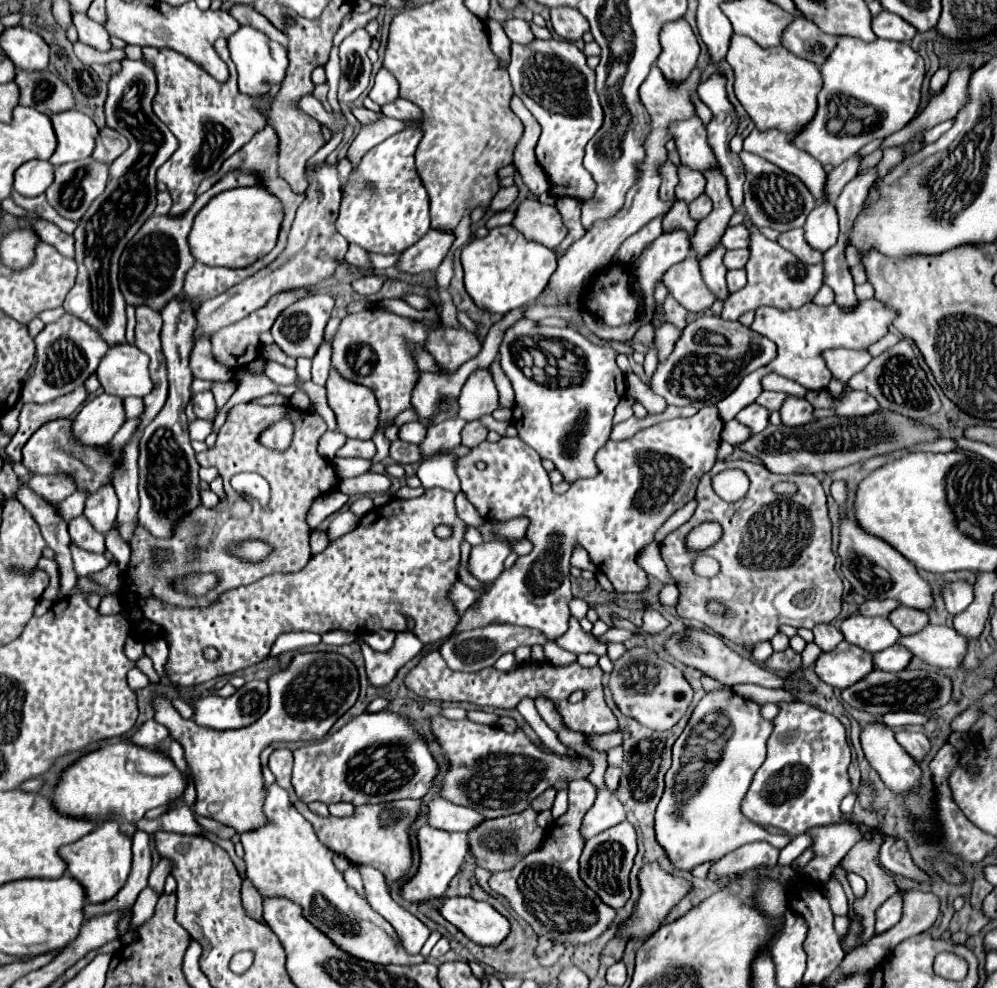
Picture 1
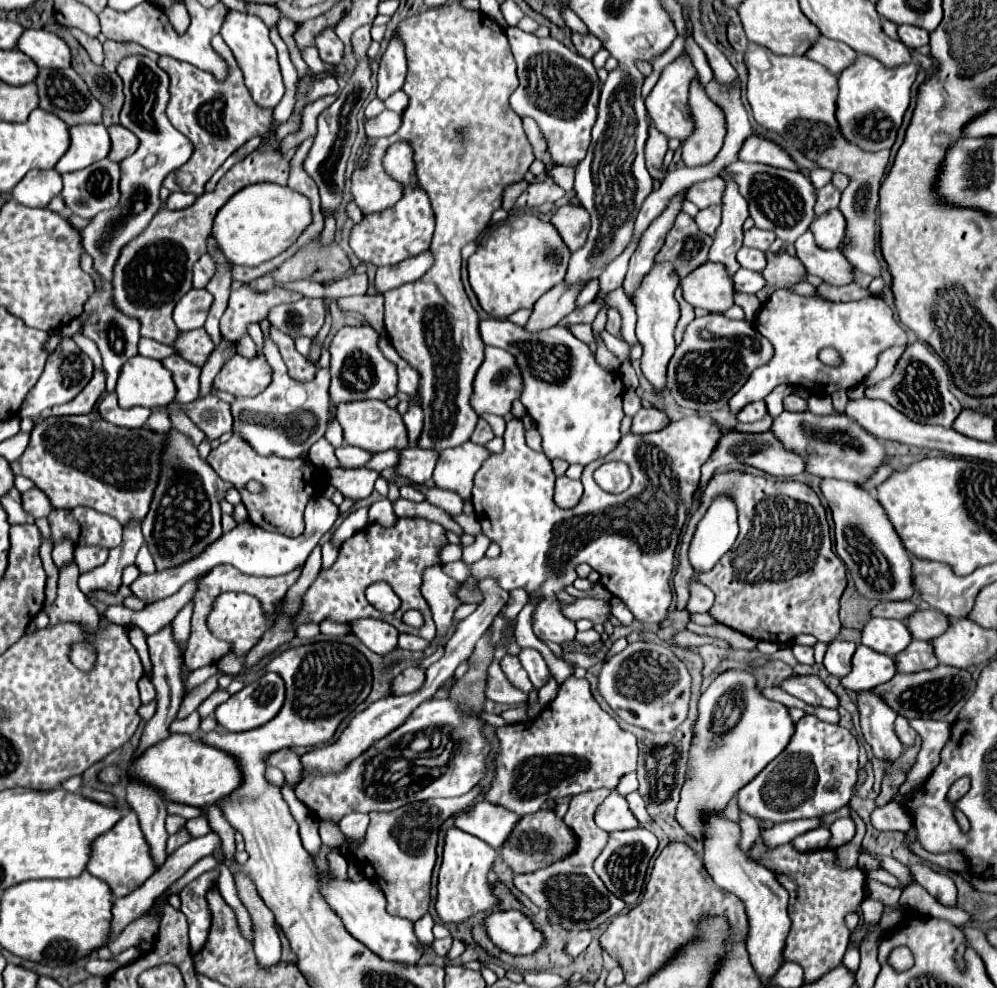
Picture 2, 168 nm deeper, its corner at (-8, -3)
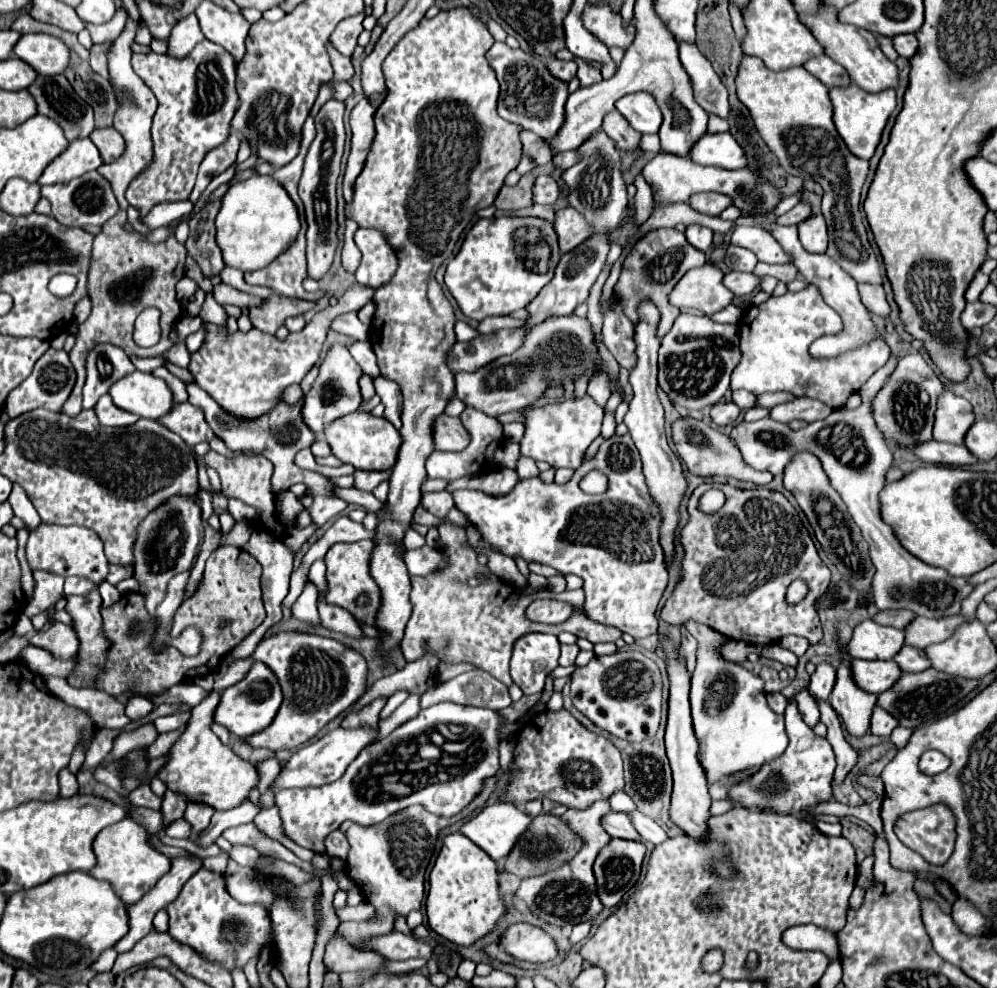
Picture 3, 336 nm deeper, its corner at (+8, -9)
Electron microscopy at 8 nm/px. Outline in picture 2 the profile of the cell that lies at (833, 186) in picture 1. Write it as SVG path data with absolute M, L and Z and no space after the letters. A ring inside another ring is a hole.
M828 182L824 188L818 190L816 196L818 196L818 200L816 200L816 208L814 210L816 210L816 214L824 214L824 212L828 212L832 208L838 208L842 192L832 182Z

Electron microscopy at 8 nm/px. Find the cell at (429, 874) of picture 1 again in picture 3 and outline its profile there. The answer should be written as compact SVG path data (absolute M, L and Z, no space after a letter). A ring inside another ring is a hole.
M460 832L448 834L430 874L430 892L426 898L430 928L458 946L472 946L490 934L508 912L500 896L498 874L496 862L470 838Z

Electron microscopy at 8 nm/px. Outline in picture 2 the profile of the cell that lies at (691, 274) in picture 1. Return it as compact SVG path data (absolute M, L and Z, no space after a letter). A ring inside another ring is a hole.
M704 262L686 278L680 280L684 300L694 308L704 308L708 312L726 312L734 300L732 280L724 272L722 264Z

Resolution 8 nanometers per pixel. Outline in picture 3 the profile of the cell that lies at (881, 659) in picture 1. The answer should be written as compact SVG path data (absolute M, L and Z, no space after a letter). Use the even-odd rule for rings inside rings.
M904 646L904 650L900 650L900 654L896 654L894 660L898 662L898 666L904 672L922 672L922 670L930 668L930 660L928 660L926 652L918 650L914 646Z

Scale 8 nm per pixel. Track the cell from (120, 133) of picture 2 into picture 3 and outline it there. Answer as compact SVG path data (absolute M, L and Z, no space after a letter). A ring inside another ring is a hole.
M102 128L102 130L94 130L90 134L90 140L96 144L96 148L102 154L104 162L114 162L116 158L120 158L124 154L124 138L114 130L114 128Z

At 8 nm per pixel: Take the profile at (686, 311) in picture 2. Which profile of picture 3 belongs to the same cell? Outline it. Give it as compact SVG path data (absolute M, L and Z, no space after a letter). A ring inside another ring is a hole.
M658 228L658 230L650 232L648 236L644 236L642 240L638 240L630 248L630 252L626 254L626 258L622 262L622 272L618 276L618 282L614 284L612 298L608 302L600 300L600 308L604 310L614 298L618 298L618 302L622 306L622 312L632 322L638 322L640 320L640 314L638 314L640 302L650 300L660 310L660 322L658 322L658 328L656 328L656 336L662 338L670 330L670 326L676 320L676 316L680 314L680 310L668 302L670 290L678 284L678 280L690 268L704 266L704 264L706 264L704 252L698 252L692 244L688 244L686 236L680 230L676 230L676 228Z

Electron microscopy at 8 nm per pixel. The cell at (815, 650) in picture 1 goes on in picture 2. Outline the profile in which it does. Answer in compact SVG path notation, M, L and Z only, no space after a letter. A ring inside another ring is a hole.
M808 674L808 676L790 676L784 678L778 684L784 692L804 700L812 706L824 706L824 708L838 708L836 694L822 682L820 676Z

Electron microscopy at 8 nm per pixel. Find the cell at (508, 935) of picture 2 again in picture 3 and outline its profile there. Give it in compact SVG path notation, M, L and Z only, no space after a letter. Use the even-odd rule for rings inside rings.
M532 924L510 926L502 936L502 944L514 958L534 964L544 964L558 956L558 946L554 938Z

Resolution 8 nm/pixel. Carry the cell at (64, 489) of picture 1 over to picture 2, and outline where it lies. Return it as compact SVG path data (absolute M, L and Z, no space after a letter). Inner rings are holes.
M38 486L30 488L28 492L24 492L22 494L22 502L24 502L24 510L34 514L36 518L44 518L44 516L48 516L54 510L50 498Z

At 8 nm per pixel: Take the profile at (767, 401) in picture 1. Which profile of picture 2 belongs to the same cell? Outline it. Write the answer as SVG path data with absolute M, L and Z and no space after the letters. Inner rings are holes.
M790 394L784 398L784 410L792 410L792 412L802 412L806 410L806 400L802 400L796 394Z

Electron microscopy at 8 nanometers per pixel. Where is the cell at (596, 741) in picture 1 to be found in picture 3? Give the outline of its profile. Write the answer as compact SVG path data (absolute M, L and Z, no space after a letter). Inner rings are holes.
M568 710L540 712L536 722L526 722L514 750L512 782L504 800L524 804L534 798L550 798L568 808L586 810L596 800L608 800L614 792L624 790L622 758L614 744L588 732Z

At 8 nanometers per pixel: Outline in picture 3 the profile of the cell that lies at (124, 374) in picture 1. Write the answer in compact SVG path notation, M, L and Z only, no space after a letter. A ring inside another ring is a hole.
M138 370L116 382L116 386L110 390L110 396L112 402L116 402L116 406L122 410L150 420L162 418L174 406L174 396L166 382Z

